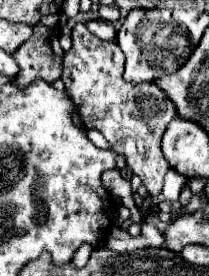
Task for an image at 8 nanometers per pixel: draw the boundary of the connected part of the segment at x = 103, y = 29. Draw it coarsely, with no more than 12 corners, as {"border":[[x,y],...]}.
{"border":[[104,20],[88,22],[88,30],[102,40],[116,40],[118,30]]}

